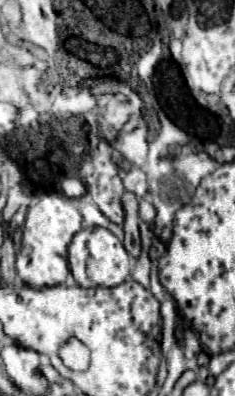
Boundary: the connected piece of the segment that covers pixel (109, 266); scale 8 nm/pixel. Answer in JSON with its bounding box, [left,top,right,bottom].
[69,228,131,288]

